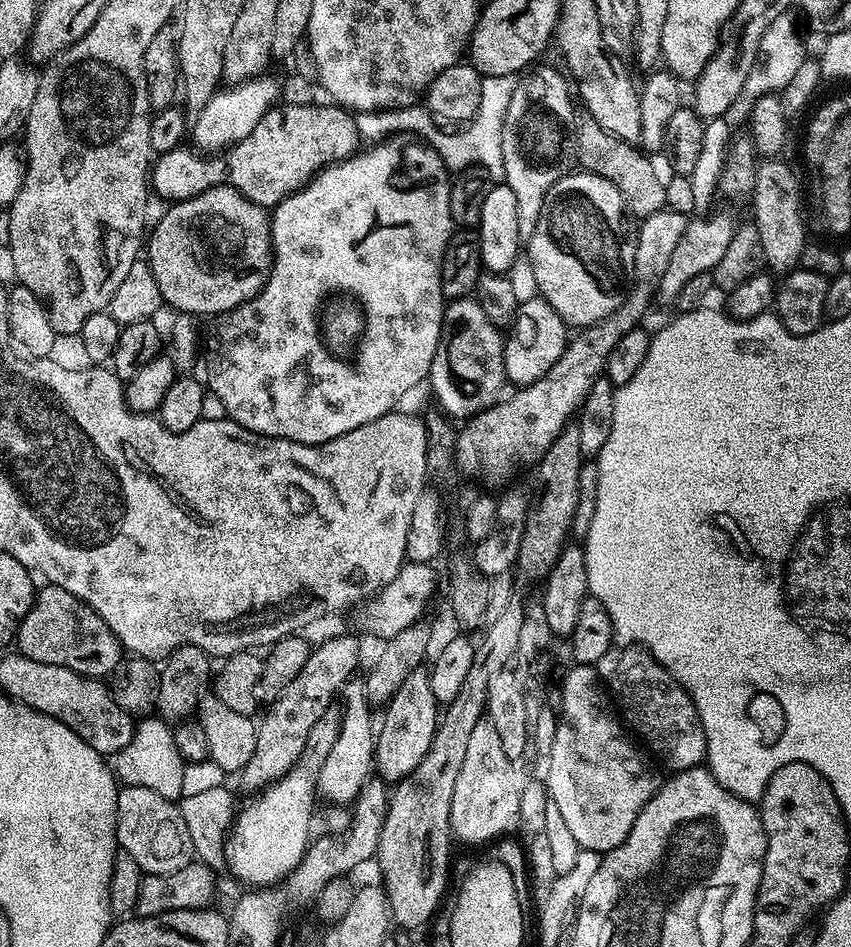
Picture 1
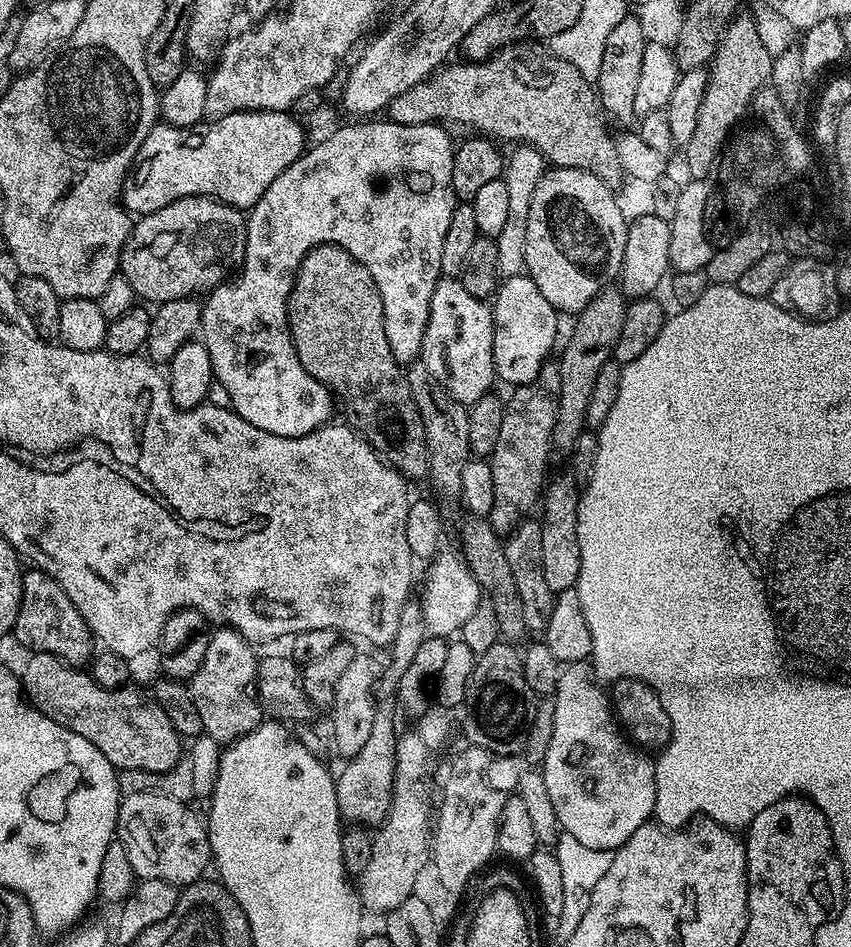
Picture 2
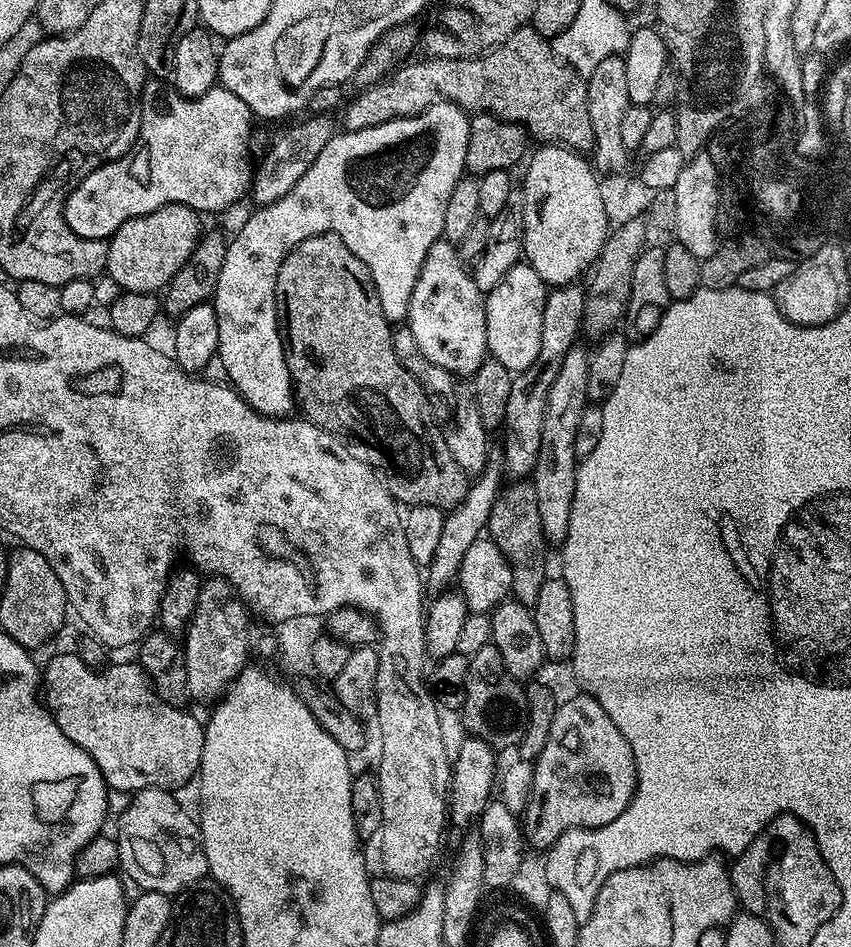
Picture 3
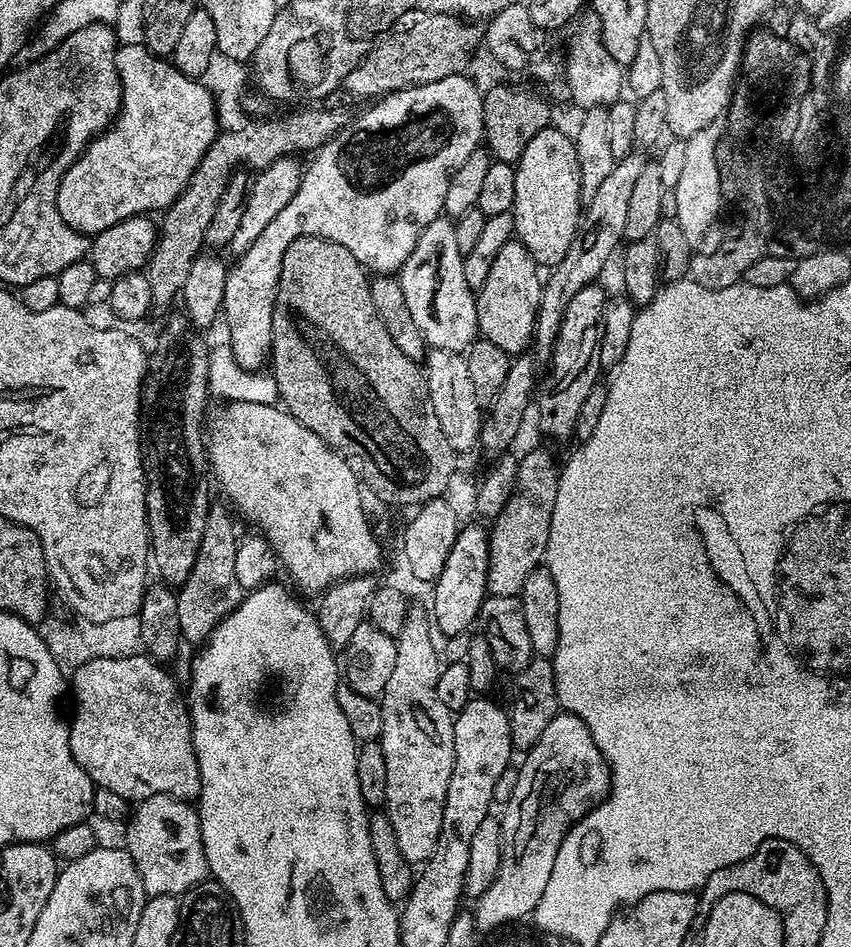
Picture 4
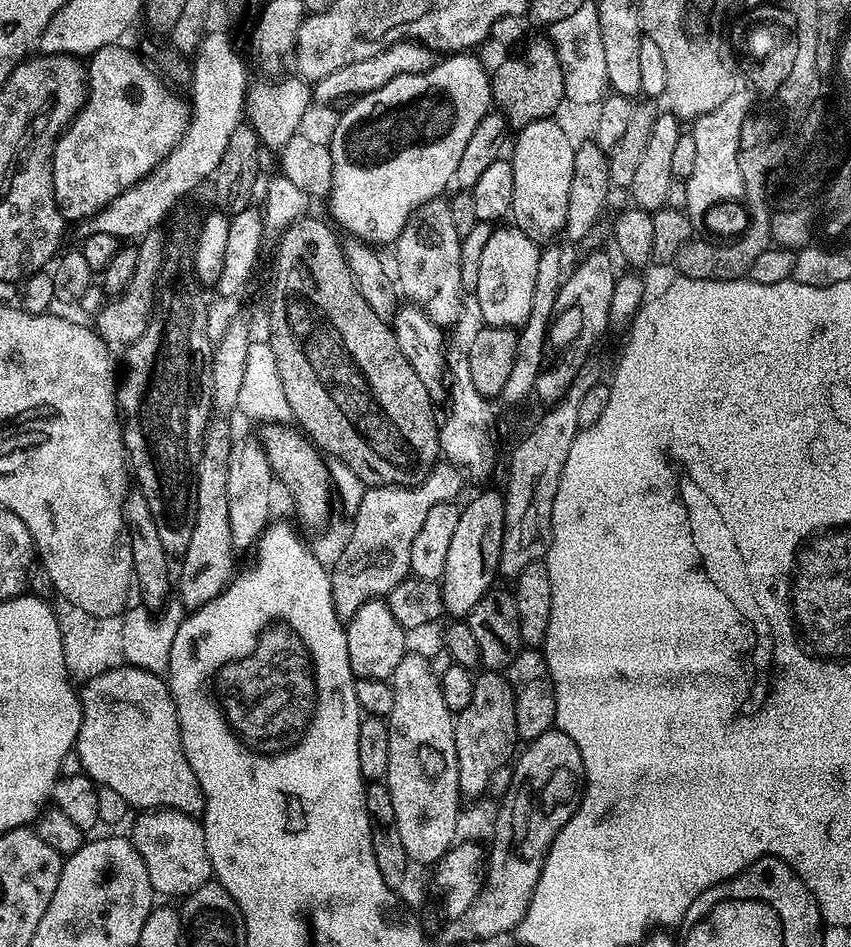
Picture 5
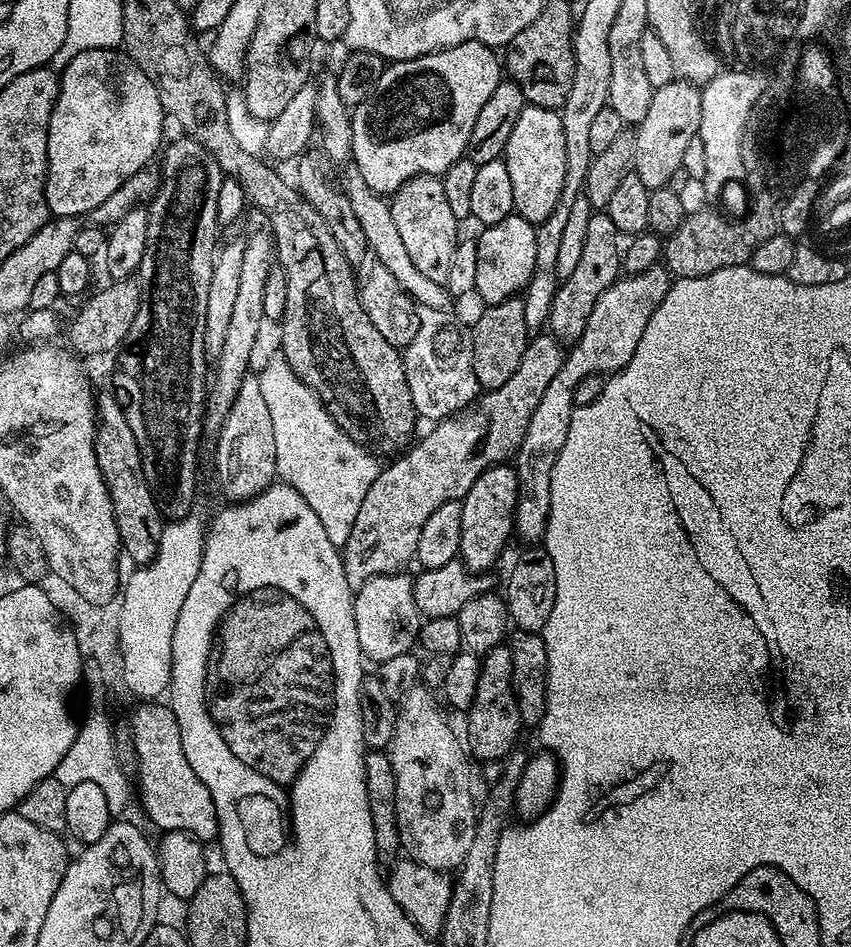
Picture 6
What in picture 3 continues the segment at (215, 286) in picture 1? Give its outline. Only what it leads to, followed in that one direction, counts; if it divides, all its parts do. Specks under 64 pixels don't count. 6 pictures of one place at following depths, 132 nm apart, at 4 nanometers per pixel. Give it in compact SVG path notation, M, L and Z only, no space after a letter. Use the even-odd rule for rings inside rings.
M167 204L145 216L130 218L108 240L106 274L126 292L159 293L182 270L202 235L201 213L184 204Z

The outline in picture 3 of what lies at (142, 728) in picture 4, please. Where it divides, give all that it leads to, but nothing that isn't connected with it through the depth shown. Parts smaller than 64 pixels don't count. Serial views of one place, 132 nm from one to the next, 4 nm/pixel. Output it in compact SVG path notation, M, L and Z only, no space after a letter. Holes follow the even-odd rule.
M68 650L56 656L42 668L42 700L54 722L74 746L86 750L98 766L104 783L114 791L135 794L147 788L177 790L200 771L200 759L204 749L205 725L184 712L183 707L167 704L154 690L152 679L139 663L113 664L99 668L86 666L75 651Z

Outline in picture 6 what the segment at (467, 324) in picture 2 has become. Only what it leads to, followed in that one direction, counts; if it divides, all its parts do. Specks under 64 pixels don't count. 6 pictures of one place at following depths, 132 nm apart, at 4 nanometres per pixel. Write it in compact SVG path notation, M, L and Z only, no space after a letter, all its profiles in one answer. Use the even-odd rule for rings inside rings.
M427 174L415 176L412 180L407 180L391 200L394 222L398 225L398 234L406 246L406 254L410 254L414 266L418 266L419 273L430 278L430 282L444 285L446 274L450 272L450 258L454 258L456 249L458 221L446 202L446 190L442 190L441 177Z

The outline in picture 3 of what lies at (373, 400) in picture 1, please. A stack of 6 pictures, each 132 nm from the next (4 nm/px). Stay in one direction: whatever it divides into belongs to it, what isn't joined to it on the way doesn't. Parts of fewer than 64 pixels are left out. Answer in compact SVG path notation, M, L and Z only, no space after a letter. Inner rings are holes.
M441 100L440 103L430 106L425 112L417 116L407 116L401 120L382 122L378 126L370 126L366 130L358 130L357 132L341 131L326 142L322 154L318 154L318 158L314 158L314 166L310 166L310 170L306 170L306 174L302 174L302 178L298 178L298 186L294 186L294 190L290 190L290 194L278 198L278 202L273 204L257 207L255 209L256 213L237 230L236 237L231 237L228 240L226 258L222 261L222 275L218 278L218 290L214 297L214 307L218 314L218 350L216 354L220 357L222 366L226 366L228 384L240 393L240 397L255 412L260 412L264 416L271 416L273 418L284 418L291 413L288 411L294 408L294 389L292 379L290 378L290 370L288 369L286 340L282 335L282 320L278 315L278 301L276 298L278 270L282 266L286 254L290 254L290 250L294 250L294 246L298 246L306 238L324 236L328 232L334 233L338 238L342 238L342 242L346 242L346 246L350 246L352 253L366 266L366 270L378 290L378 298L382 302L382 314L386 314L389 322L407 321L408 311L410 310L410 298L414 294L414 286L418 282L418 274L422 270L422 262L426 262L426 254L430 250L430 246L434 246L434 242L441 239L444 235L446 202L450 202L450 193L454 191L454 186L458 186L458 182L465 175L464 159L466 158L466 146L469 142L469 113L458 107L457 104L451 104L449 100Z

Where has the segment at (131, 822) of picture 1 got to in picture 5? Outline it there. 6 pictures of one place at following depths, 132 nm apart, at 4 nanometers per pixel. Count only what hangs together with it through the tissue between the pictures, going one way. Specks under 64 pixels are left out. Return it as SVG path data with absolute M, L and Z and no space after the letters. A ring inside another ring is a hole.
M144 810L139 813L136 825L132 828L130 839L138 850L144 863L144 871L153 893L161 892L164 896L187 898L191 892L198 890L213 879L210 854L206 850L203 823L197 817L187 816L185 812L171 810Z

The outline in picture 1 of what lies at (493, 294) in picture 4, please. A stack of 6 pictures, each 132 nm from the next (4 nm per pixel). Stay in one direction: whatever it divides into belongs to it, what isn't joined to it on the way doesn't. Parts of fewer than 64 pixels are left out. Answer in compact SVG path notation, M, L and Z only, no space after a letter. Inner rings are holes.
M542 298L521 299L512 323L507 325L504 336L504 375L512 386L538 382L562 358L570 339L564 319Z

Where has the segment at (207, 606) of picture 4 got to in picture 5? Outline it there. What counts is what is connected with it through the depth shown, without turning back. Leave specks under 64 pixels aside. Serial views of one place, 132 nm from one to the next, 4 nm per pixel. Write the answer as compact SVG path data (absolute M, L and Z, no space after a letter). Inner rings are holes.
M216 416L209 421L196 471L198 502L194 514L194 534L190 534L190 546L186 546L184 555L179 561L180 572L178 568L178 590L180 586L178 600L188 610L198 609L207 600L212 600L223 591L234 575L234 567L232 568L234 547L230 530L229 499L226 494L232 438L233 433L226 419Z

